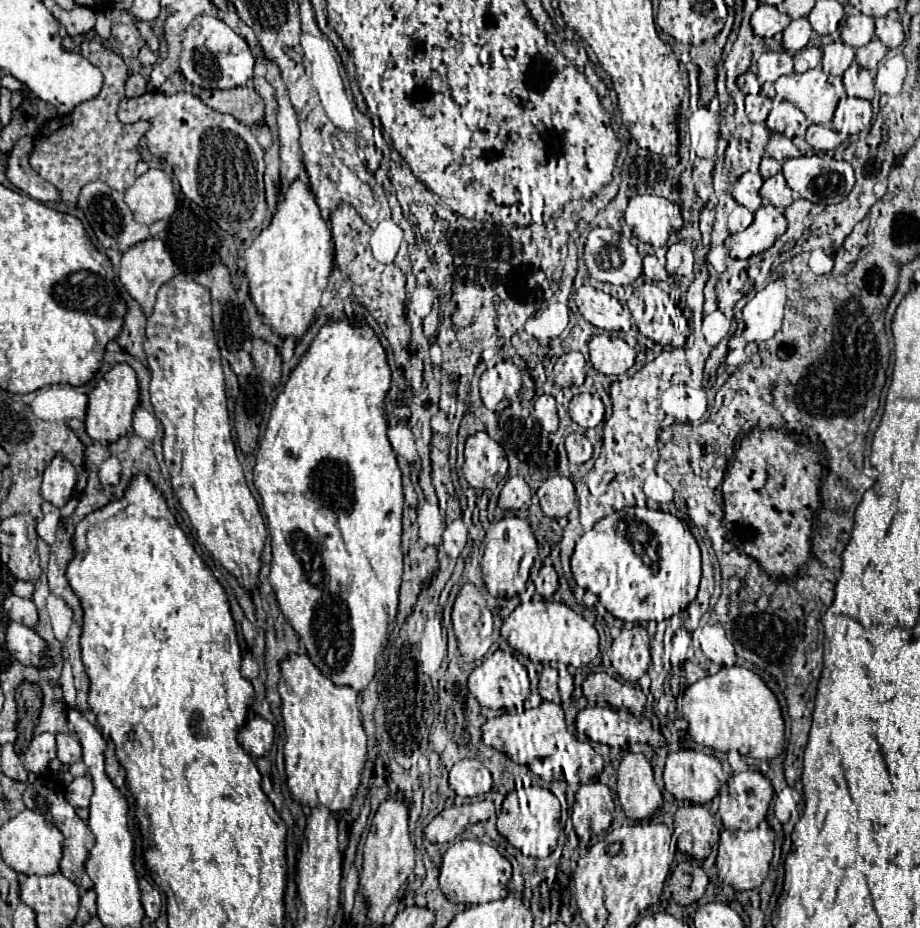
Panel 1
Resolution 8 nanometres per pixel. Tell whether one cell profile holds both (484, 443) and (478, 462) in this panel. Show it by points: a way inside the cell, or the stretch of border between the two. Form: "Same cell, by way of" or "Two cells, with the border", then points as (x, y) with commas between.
Same cell, by way of (477, 456)

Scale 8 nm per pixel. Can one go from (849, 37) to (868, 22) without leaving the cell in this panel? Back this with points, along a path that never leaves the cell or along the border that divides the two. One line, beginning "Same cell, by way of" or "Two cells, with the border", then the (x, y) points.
Same cell, by way of (859, 34)

